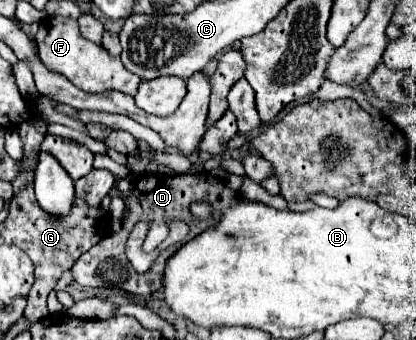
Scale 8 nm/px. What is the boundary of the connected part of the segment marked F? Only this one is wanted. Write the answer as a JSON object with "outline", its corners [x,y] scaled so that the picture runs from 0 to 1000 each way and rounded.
{"outline":[[[111,50],[82,109],[96,179],[130,215],[144,215],[163,226],[168,244],[178,244],[188,262],[207,274],[255,274],[264,262],[293,268],[303,279],[327,279],[337,226],[327,221],[298,221],[298,191],[284,168],[269,168],[245,132],[231,132],[202,109],[192,109],[188,62],[168,50]]]}

